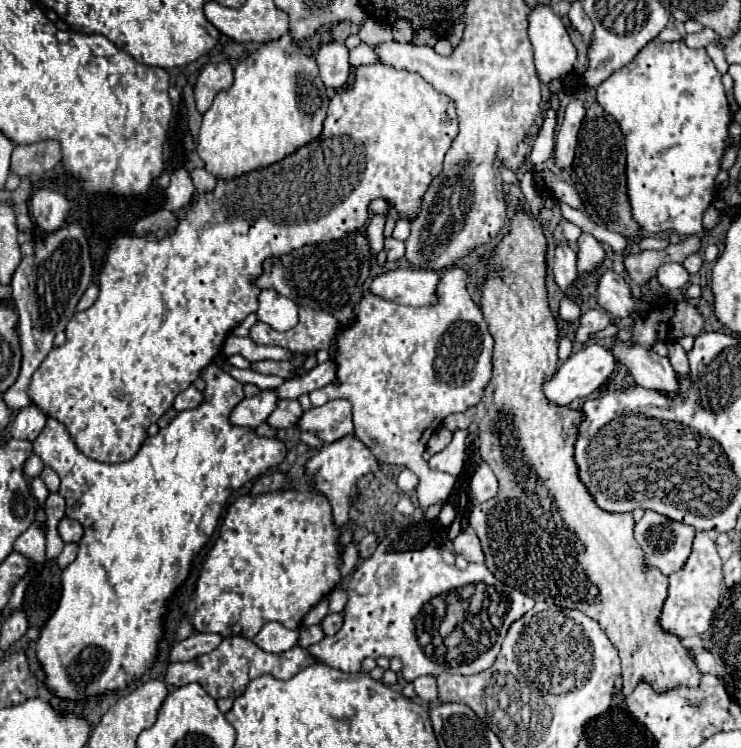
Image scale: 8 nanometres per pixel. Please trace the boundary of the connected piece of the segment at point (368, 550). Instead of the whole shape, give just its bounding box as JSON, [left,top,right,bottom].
[359,534,379,558]

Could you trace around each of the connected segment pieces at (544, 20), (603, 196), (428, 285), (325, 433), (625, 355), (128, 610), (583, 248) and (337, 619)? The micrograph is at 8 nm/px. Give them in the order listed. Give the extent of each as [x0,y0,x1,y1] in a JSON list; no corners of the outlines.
[[527,4,577,84],[571,102,639,240],[371,270,439,306],[297,400,353,444],[611,342,679,400],[33,362,287,700],[577,232,605,274],[321,612,343,636]]

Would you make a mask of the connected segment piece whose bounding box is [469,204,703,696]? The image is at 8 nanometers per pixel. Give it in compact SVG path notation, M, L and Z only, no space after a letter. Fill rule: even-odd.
M519 204L519 210L509 222L509 232L495 246L495 252L481 258L489 276L481 284L481 310L489 326L489 334L495 340L493 348L493 376L485 388L481 402L475 406L473 422L479 430L479 454L487 462L497 480L499 494L471 510L469 524L477 532L487 568L507 586L535 598L553 602L561 608L577 608L589 618L597 620L621 658L623 694L629 696L639 682L649 682L657 692L667 692L679 686L699 686L701 672L695 658L683 640L659 624L663 604L667 600L667 576L659 570L645 570L645 554L633 538L633 516L605 512L595 504L587 486L579 478L575 464L575 442L579 436L581 410L571 406L559 406L547 400L543 384L557 372L559 356L557 322L547 302L547 238L539 216L535 216L527 204Z

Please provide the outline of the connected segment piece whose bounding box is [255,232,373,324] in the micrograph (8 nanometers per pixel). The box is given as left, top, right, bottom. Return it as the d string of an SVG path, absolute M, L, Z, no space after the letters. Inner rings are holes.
M361 232L349 234L339 242L303 246L303 250L295 250L283 258L271 258L271 262L267 262L267 274L263 274L255 284L259 288L275 288L299 306L329 312L339 320L339 324L351 324L355 320L355 306L363 296L363 282L369 276L371 254L373 252Z

